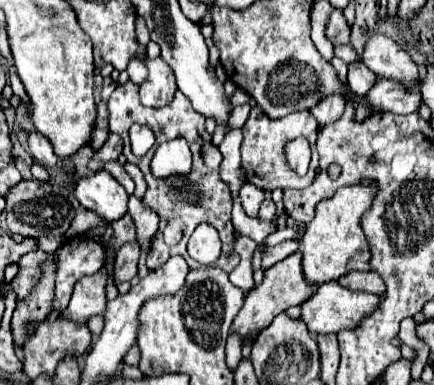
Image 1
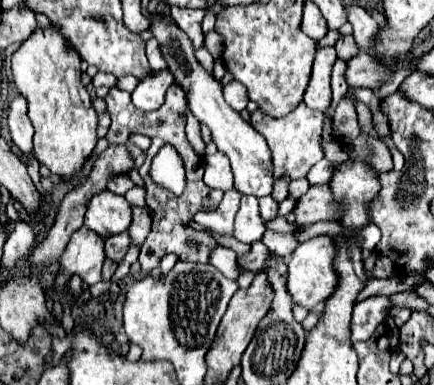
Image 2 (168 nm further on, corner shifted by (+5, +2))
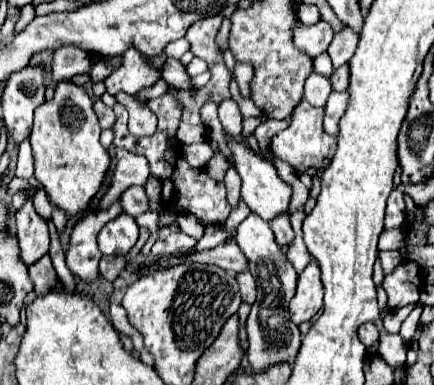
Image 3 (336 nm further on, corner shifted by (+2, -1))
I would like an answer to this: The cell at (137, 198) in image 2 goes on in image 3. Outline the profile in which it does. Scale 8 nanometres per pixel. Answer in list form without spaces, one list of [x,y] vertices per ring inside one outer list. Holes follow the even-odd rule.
[[[145,212],[137,218],[137,224],[147,228],[151,234],[155,234],[159,230],[159,214],[157,212]]]

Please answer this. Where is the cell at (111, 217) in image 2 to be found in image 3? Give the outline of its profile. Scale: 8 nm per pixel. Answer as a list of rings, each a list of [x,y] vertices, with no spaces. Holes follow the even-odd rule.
[[[121,212],[115,220],[107,222],[99,232],[99,250],[105,256],[125,256],[139,238],[139,226],[133,216]]]

